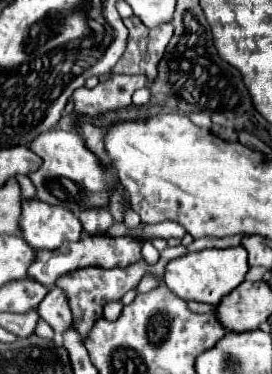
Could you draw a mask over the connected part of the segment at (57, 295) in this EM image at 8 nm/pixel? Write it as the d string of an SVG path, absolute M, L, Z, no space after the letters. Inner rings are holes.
M52 287L48 295L42 299L42 305L38 305L38 315L56 331L62 333L72 323L72 313L66 301L66 293L60 287Z

